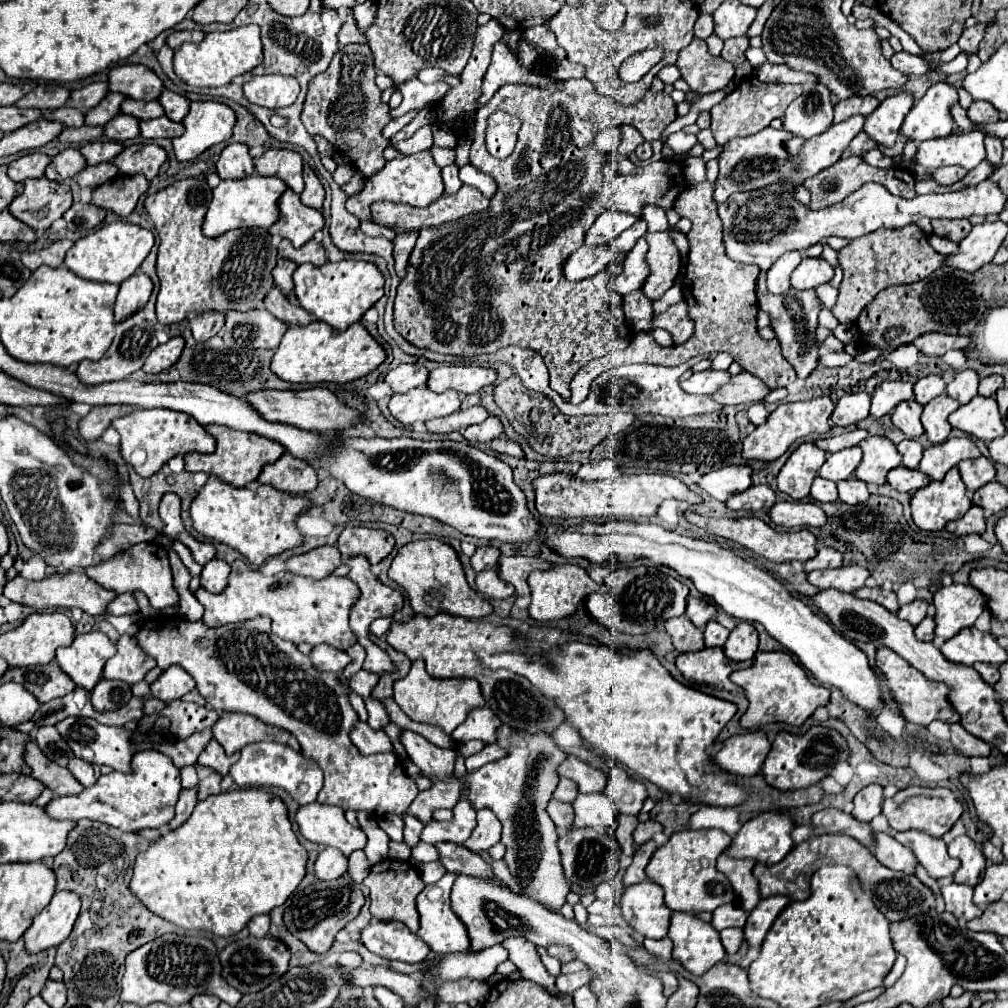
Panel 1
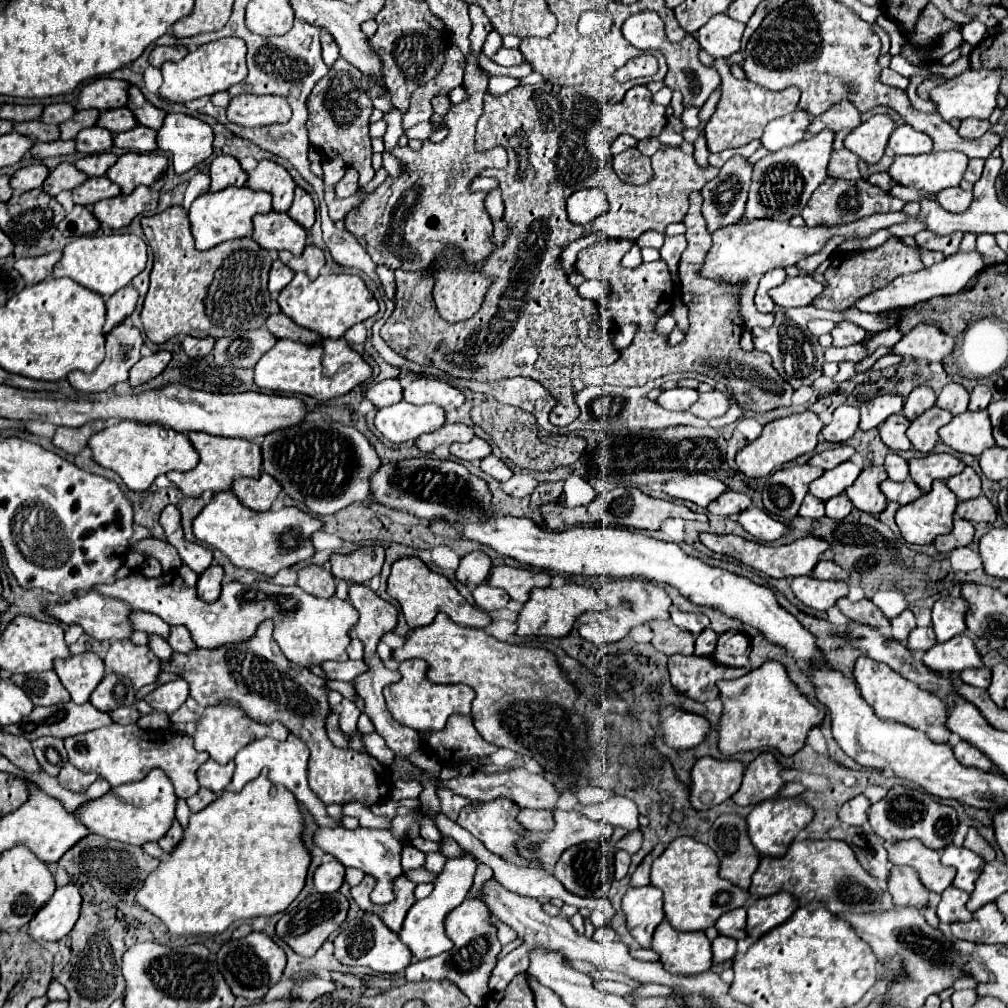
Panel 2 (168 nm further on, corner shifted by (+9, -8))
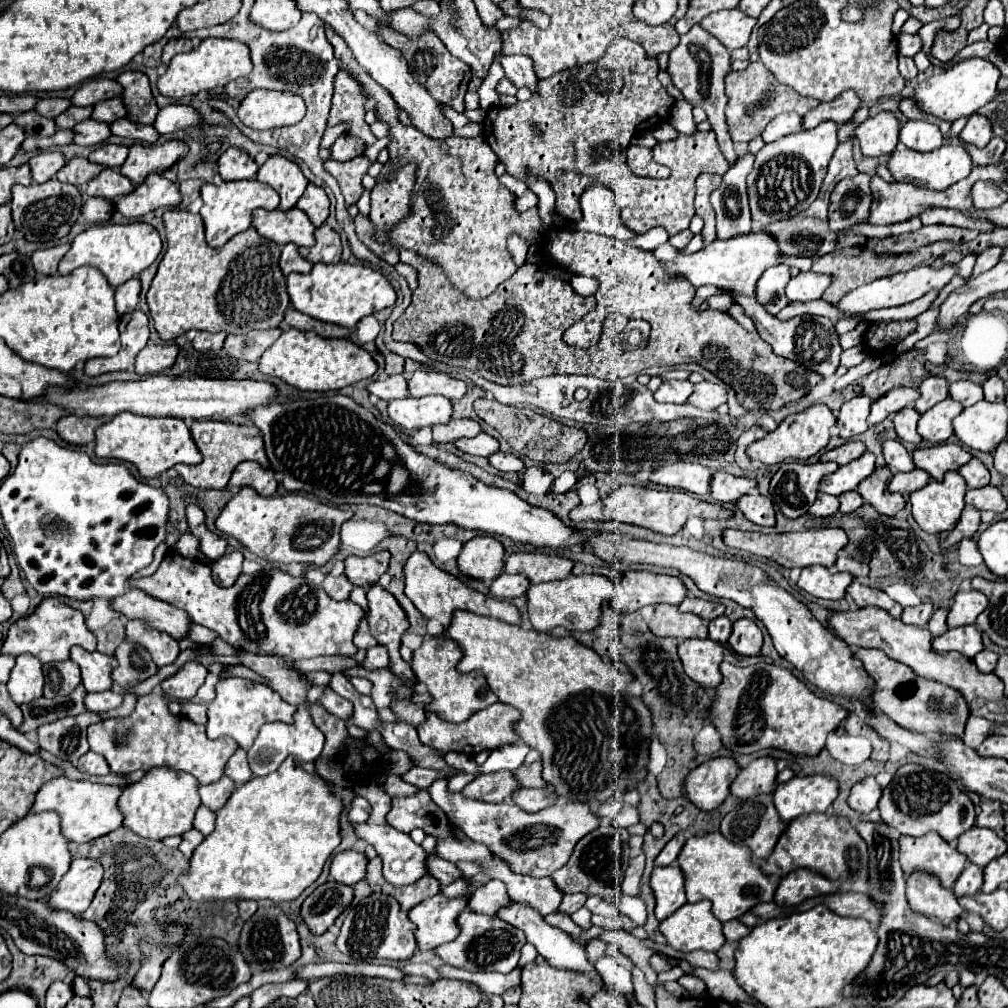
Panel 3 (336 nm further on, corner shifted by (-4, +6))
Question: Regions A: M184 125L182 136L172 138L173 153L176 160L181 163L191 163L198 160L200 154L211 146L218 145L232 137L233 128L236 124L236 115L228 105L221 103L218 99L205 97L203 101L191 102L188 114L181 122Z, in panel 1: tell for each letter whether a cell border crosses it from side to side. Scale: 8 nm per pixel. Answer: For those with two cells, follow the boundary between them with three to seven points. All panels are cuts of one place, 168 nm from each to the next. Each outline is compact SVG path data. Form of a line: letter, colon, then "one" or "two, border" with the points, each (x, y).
A: one

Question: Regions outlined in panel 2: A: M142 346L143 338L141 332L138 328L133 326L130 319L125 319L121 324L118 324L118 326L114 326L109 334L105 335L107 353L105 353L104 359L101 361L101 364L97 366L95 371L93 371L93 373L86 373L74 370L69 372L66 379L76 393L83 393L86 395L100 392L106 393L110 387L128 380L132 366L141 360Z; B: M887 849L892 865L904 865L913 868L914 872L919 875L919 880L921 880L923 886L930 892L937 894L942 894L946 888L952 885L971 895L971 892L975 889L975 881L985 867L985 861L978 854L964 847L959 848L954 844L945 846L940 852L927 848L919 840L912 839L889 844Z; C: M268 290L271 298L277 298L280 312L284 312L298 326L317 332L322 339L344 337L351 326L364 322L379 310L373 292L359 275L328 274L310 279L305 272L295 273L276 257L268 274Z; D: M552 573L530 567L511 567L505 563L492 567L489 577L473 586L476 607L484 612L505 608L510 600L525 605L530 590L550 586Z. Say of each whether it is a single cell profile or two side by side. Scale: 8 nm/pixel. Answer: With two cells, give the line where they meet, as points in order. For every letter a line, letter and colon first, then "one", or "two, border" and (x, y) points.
A: one
B: two, border (941, 852), (939, 860), (955, 871), (952, 884)
C: two, border (296, 273), (278, 294), (278, 297)
D: two, border (486, 580), (490, 585), (500, 587), (511, 599)

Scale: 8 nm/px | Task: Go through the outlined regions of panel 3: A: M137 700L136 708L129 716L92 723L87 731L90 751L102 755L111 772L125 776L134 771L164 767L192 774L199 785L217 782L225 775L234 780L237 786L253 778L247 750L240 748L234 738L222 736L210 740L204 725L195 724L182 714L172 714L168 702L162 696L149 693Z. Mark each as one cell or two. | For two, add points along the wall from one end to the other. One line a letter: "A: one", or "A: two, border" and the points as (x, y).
A: two, border (239, 747), (225, 764), (225, 774)

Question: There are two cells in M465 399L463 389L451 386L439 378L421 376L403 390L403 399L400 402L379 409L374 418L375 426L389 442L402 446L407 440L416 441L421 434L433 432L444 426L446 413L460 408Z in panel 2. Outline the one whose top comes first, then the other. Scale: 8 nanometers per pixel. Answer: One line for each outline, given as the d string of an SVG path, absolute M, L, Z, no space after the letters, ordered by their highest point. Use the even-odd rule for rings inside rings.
M421 376L403 390L403 399L415 405L438 404L449 413L465 403L466 394L445 380Z
M401 399L400 402L379 409L374 419L377 430L383 434L385 439L395 445L402 446L402 443L407 440L416 441L416 438L421 436L421 434L433 432L444 426L446 423L446 412L438 404L415 405Z

